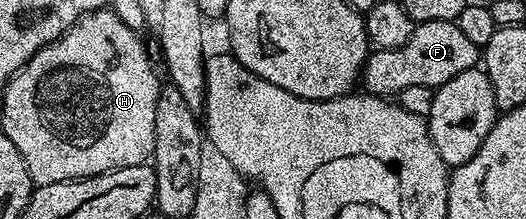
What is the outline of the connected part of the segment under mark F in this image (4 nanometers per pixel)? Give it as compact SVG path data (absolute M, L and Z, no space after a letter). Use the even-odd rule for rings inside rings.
M429 20L418 23L413 36L409 36L408 42L401 44L401 48L372 49L363 66L361 86L366 93L380 96L397 96L405 88L413 88L413 84L438 88L453 80L453 76L461 76L461 72L476 69L480 62L480 47L462 34L457 23Z

